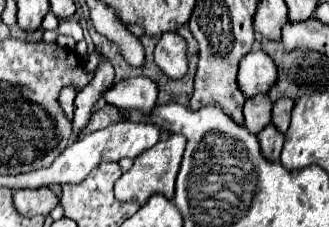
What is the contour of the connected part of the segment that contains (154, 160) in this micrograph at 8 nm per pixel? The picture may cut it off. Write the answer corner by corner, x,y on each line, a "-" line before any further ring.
168,135
166,139
158,141
156,147
148,149
144,155
138,155
134,159
134,165
130,171
126,171
114,185
114,193
118,201
136,201
138,205
144,205
150,195
162,193
166,199
174,199
174,181
180,169
182,153
184,153
186,139
182,135

